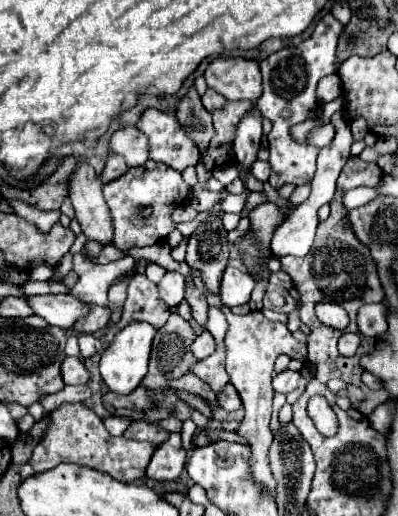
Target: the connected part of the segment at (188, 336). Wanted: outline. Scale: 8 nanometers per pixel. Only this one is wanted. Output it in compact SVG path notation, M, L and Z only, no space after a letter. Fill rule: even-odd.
M170 314L168 322L156 332L150 354L150 372L142 380L142 386L158 392L168 388L170 378L180 378L190 372L190 366L196 362L190 352L194 338L196 334L190 324L180 314Z

